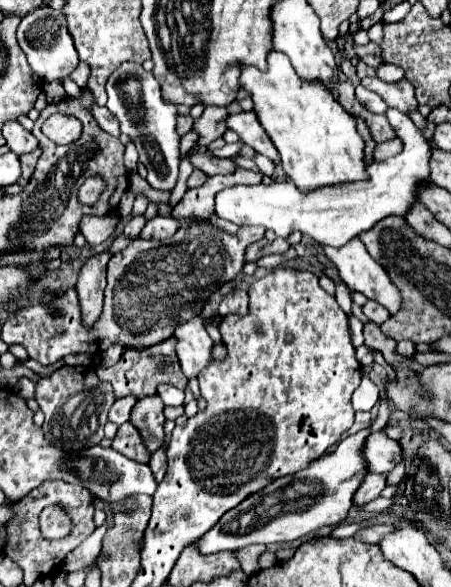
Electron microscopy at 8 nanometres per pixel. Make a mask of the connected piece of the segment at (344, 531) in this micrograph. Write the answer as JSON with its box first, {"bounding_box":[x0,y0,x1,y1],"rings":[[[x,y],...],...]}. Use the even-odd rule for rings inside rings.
{"bounding_box":[331,523,363,539],"rings":[[[353,523],[353,525],[337,525],[337,527],[331,531],[331,537],[337,537],[337,539],[341,539],[341,537],[351,537],[357,529],[361,529],[361,525],[363,525],[363,523]]]}

